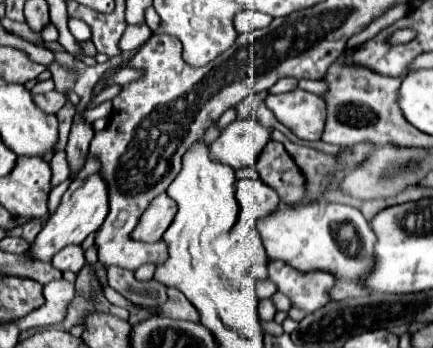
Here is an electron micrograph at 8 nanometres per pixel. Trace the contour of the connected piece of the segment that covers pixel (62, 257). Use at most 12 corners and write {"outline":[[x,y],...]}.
{"outline":[[80,246],[62,248],[52,266],[66,272],[80,272],[86,264]]}

